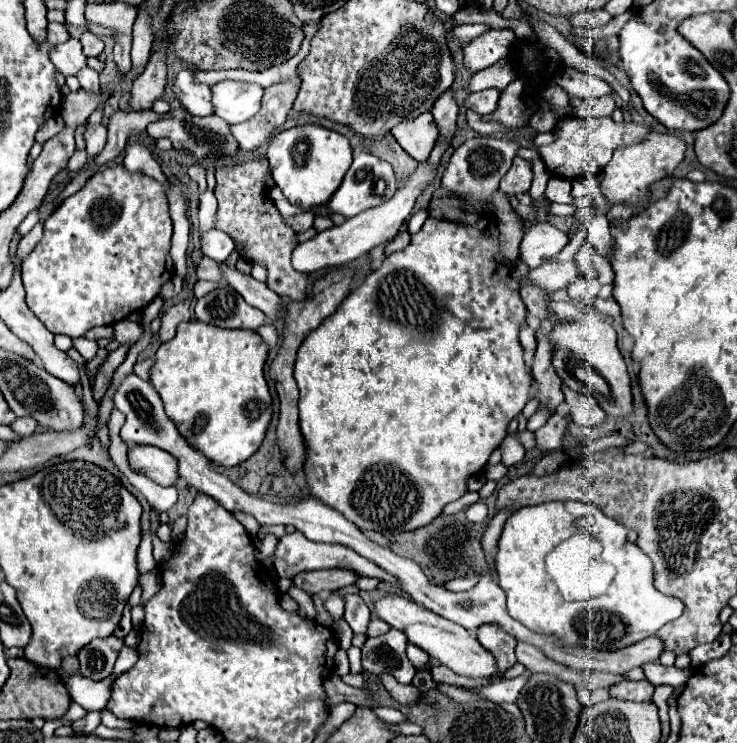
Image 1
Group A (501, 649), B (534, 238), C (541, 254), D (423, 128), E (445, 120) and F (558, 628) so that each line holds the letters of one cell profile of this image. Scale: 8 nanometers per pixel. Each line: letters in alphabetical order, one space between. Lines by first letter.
A
B C
D
E
F

